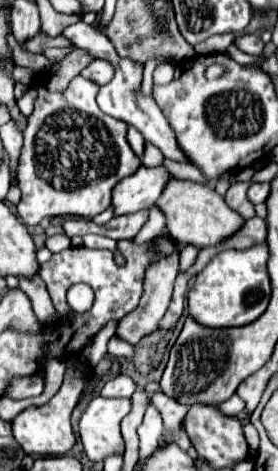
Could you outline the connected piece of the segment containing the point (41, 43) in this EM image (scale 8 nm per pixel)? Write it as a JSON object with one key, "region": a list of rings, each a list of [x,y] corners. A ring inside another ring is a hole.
{"region":[[[37,34],[33,40],[29,40],[27,44],[27,50],[29,52],[35,52],[35,54],[41,54],[45,48],[51,48],[51,46],[67,46],[69,42],[63,38],[63,36],[57,36],[57,38],[47,38],[43,34]]]}

